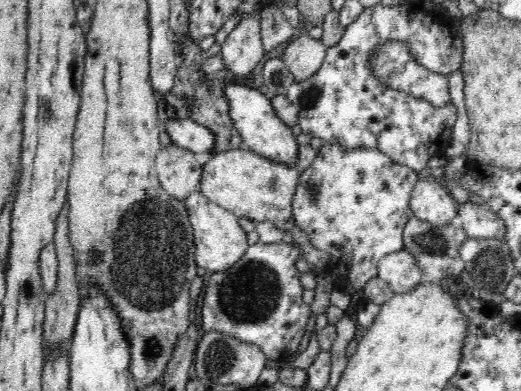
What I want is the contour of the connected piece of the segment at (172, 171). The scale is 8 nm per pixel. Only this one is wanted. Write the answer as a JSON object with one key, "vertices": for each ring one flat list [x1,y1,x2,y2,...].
{"vertices":[[174,144,161,148,156,156,155,172,163,190,177,200,198,193,202,166,189,150]]}

